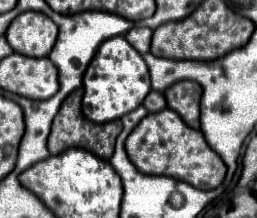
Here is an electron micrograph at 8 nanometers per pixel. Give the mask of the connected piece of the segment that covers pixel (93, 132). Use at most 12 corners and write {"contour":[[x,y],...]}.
{"contour":[[82,88],[68,94],[52,122],[50,154],[88,148],[114,152],[122,122],[92,124],[82,116]]}

